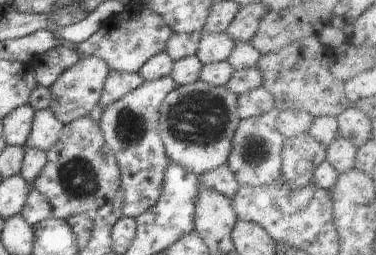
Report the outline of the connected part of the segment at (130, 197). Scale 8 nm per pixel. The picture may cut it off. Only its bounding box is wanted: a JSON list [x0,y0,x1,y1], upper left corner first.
[98,76,177,218]

